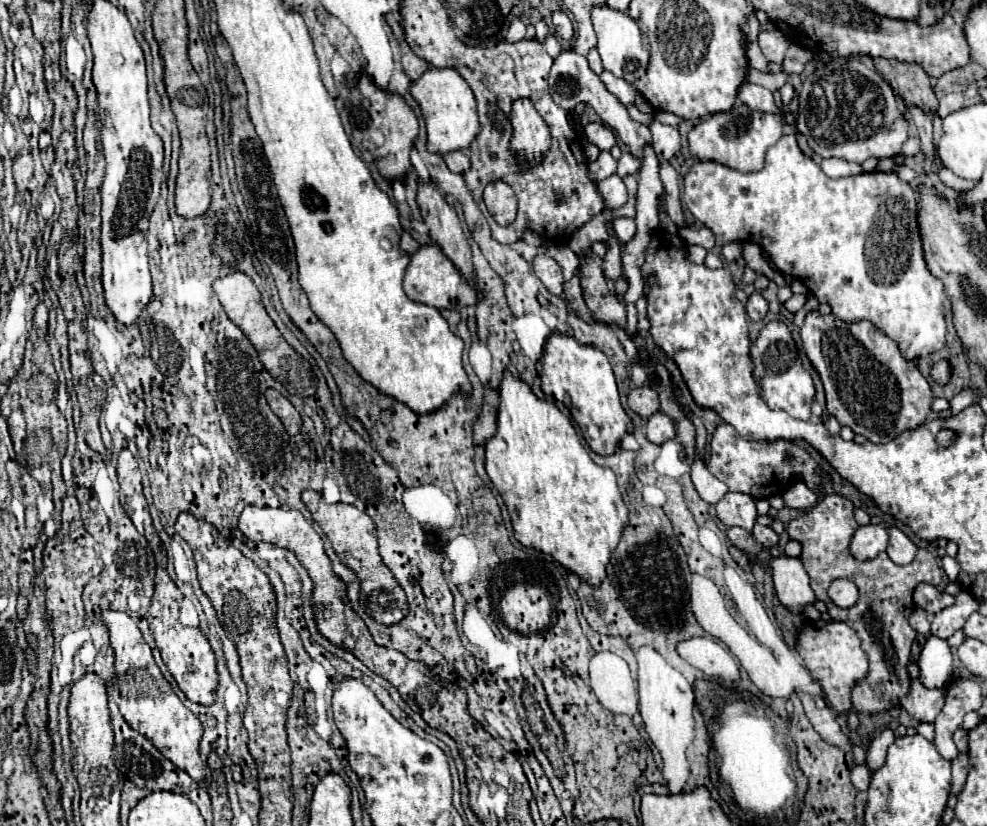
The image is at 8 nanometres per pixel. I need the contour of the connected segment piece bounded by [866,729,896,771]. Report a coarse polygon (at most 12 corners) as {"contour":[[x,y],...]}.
{"contour":[[884,729],[866,751],[866,765],[876,771],[884,765],[894,731]]}

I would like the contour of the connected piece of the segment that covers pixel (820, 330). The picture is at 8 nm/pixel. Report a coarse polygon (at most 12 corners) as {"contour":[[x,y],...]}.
{"contour":[[806,315],[828,413],[868,441],[916,429],[932,387],[870,321]]}

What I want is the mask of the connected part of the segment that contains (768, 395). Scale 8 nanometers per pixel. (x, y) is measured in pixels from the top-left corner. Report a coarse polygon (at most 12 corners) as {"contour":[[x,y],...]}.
{"contour":[[764,325],[754,375],[770,407],[810,419],[816,387],[790,329]]}

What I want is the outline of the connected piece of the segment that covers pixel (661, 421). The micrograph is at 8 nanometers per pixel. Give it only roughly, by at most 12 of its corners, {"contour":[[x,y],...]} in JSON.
{"contour":[[656,411],[646,423],[646,437],[652,443],[674,439],[672,417]]}

